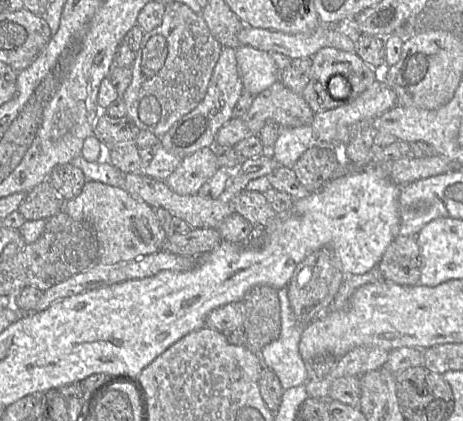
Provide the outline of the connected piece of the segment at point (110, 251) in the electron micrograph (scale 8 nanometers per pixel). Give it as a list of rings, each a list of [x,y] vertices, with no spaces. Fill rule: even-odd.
[[[98,181],[86,182],[81,193],[64,203],[63,210],[74,220],[87,223],[99,244],[101,264],[112,265],[154,254],[163,249],[168,234],[160,226],[155,209],[134,198],[126,189]]]

